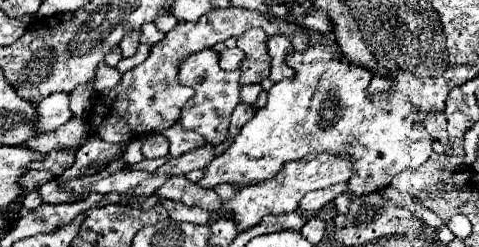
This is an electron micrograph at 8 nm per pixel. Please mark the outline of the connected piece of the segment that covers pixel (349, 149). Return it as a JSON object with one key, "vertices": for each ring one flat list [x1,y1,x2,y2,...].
{"vertices":[[320,33,320,37,322,41,312,41,302,53,290,49,286,63,296,75,272,85,268,103,240,129,230,149,206,165,204,179,200,181,202,187,212,189,218,183,246,185,264,181,274,177,284,161,302,159,314,151,352,157,354,175,348,181,348,189,356,195,374,193,391,184,406,193,404,179,408,183,420,177,416,169,434,153,434,139,426,133,420,113,402,93,384,91,370,99,366,87,372,81,372,73,340,59,340,45,332,33]]}

